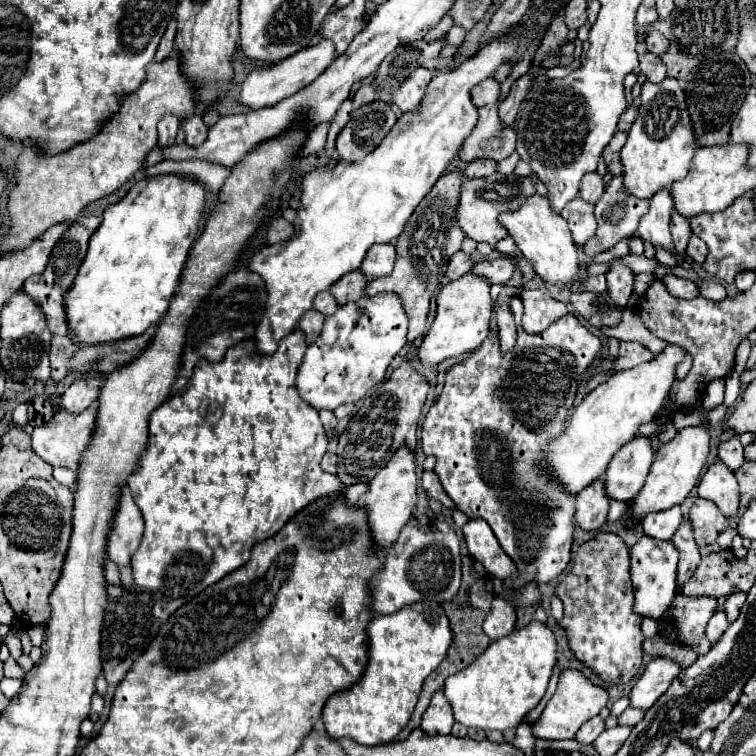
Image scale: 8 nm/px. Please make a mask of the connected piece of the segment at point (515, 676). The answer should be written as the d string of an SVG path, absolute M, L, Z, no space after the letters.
M531 621L529 625L515 629L511 635L493 641L469 667L451 675L443 693L457 723L483 731L505 731L509 727L517 727L543 699L555 663L557 641L553 631L541 621Z

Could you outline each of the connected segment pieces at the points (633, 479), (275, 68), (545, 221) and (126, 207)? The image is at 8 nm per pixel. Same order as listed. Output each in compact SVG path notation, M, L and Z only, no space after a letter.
M637 437L619 449L601 479L607 497L625 503L635 499L645 483L653 457L655 453L651 451L647 437Z
M323 39L319 45L313 45L313 47L299 51L299 55L291 55L291 59L283 59L283 63L273 63L271 67L255 69L243 81L241 103L251 107L251 109L275 105L277 101L285 99L289 95L295 95L297 91L307 87L311 81L315 81L331 65L331 61L335 61L335 57L337 57L335 45L329 39Z
M533 193L531 197L527 197L523 201L523 205L515 211L505 211L499 215L499 225L503 229L507 229L509 237L513 237L515 245L519 247L519 251L523 253L523 257L533 265L535 273L553 285L567 285L577 281L577 273L579 273L579 265L577 265L577 245L571 239L567 221L553 211L549 197Z
M159 175L137 181L125 199L105 209L71 291L63 297L71 339L77 345L137 337L167 313L199 229L203 201L203 187L191 179Z

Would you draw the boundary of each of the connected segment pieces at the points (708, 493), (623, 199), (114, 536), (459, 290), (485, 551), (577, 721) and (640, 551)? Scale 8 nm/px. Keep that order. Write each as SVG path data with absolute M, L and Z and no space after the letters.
M715 461L705 471L697 491L699 491L701 499L713 501L723 511L723 515L727 515L727 517L737 515L737 509L739 509L739 483L737 483L733 471L729 471L723 461Z
M613 177L595 205L597 231L589 243L583 245L583 253L587 257L595 257L597 253L611 249L621 239L635 235L639 219L647 213L647 199L623 195L621 179L623 177Z
M123 485L123 491L119 491L115 519L111 523L109 535L107 535L107 555L117 565L129 565L131 553L139 547L143 537L143 517L139 507L135 505L129 487Z
M473 273L463 275L457 281L449 281L437 295L437 313L431 329L423 337L423 343L417 351L419 361L425 367L435 367L449 357L459 357L467 351L477 349L489 333L489 319L491 319L491 295L489 283L479 279Z
M481 517L469 519L467 525L463 527L463 535L465 535L469 555L481 561L491 575L499 579L515 575L515 565L511 563L511 559L507 559L507 553L499 547L499 541L495 539L485 519Z
M567 669L567 671L561 673L553 697L547 701L541 717L535 721L531 731L533 731L533 735L537 739L571 739L571 737L575 737L575 733L579 731L579 727L585 721L599 715L599 711L607 705L607 701L609 701L609 695L607 695L607 691L603 687L593 685L579 671Z
M641 537L631 547L631 583L635 591L635 603L633 611L641 617L659 619L675 599L675 567L677 567L679 551L675 551L673 543L659 541L659 539L647 539Z

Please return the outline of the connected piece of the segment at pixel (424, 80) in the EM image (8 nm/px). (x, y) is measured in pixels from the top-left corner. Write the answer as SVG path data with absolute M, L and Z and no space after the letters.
M417 69L413 71L397 91L391 93L389 97L389 103L397 105L403 113L409 113L409 111L415 111L425 95L425 89L429 85L429 81L435 77L435 71L431 69Z

